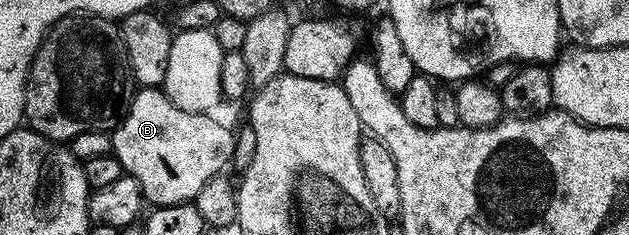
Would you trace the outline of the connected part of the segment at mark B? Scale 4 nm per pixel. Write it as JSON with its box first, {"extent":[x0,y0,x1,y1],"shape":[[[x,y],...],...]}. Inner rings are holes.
{"extent":[111,88,235,203],"shape":[[[143,88],[139,89],[132,98],[131,103],[125,109],[124,116],[121,117],[121,121],[119,126],[116,129],[113,129],[111,133],[111,153],[117,159],[117,161],[121,164],[123,171],[132,176],[139,183],[143,195],[145,197],[150,198],[150,195],[154,192],[154,176],[159,176],[158,180],[161,184],[160,192],[164,196],[163,199],[172,201],[173,203],[187,203],[193,201],[198,194],[198,190],[202,188],[210,180],[212,176],[219,175],[223,170],[224,166],[227,167],[229,160],[231,159],[232,150],[233,150],[233,142],[235,140],[235,133],[233,129],[228,128],[226,125],[222,124],[220,121],[216,120],[215,115],[209,113],[202,112],[190,112],[180,110],[178,107],[174,106],[171,102],[169,102],[169,98],[161,89],[157,88]]]}

